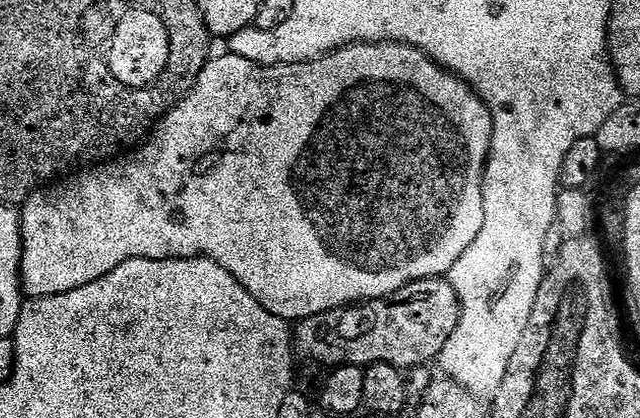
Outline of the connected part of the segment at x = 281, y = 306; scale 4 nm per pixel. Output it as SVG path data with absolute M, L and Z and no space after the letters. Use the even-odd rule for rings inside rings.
M356 42L356 43L354 43L354 45L353 45L353 46L345 46L345 48L344 48L344 49L342 49L342 50L334 50L334 51L333 51L333 52L331 52L331 54L328 54L328 55L326 55L326 57L325 57L325 58L317 58L317 59L316 59L316 60L312 60L312 61L311 61L311 62L301 62L301 63L300 63L300 64L296 64L296 65L295 65L295 66L261 66L261 65L260 65L260 64L256 64L256 63L255 63L255 62L253 62L253 61L252 61L252 60L248 60L248 59L247 59L247 58L246 58L246 55L245 55L245 53L242 53L242 52L225 52L225 53L226 53L226 54L222 54L222 55L220 55L220 56L219 56L219 58L217 58L217 56L216 56L216 57L213 57L213 58L212 58L212 59L211 59L211 60L210 60L210 61L208 61L208 62L207 62L207 64L206 64L206 66L205 66L205 67L203 67L203 69L202 69L202 71L201 71L201 72L200 72L200 74L199 74L199 76L198 76L198 79L197 79L197 81L196 81L196 83L195 83L195 85L194 85L194 86L193 86L193 89L192 89L192 90L191 90L191 91L190 91L190 93L189 93L189 94L187 94L187 95L186 95L186 97L185 97L185 98L183 98L183 99L182 99L182 101L181 101L181 102L179 102L179 103L178 103L178 105L177 105L177 106L174 106L174 107L172 107L172 108L171 108L171 110L170 110L170 111L169 111L169 112L168 112L168 113L167 113L167 114L166 114L166 117L165 117L165 118L163 118L163 119L162 119L162 121L161 121L161 122L159 122L159 123L158 123L158 124L157 124L157 125L156 125L156 126L154 126L154 128L153 128L153 130L152 130L152 133L151 133L151 134L150 134L150 135L149 135L149 137L147 137L147 138L146 138L146 139L145 139L145 142L144 142L144 144L142 144L142 145L139 145L139 146L138 146L138 147L137 147L137 148L134 148L134 149L131 149L131 150L130 150L130 151L129 151L129 152L127 152L127 153L125 153L125 154L123 154L123 155L121 155L121 156L119 156L119 157L117 157L117 158L115 158L115 159L113 159L113 160L111 160L111 161L109 161L109 162L103 162L103 163L101 163L101 164L99 164L99 165L97 165L97 166L91 166L91 167L89 167L89 168L83 168L83 169L81 169L81 170L79 170L79 171L77 171L77 172L75 172L75 173L73 173L73 174L71 174L71 175L69 175L69 176L67 176L67 177L65 177L65 178L63 178L63 179L61 179L61 180L59 180L59 181L57 181L57 182L55 182L55 183L53 183L53 184L47 184L47 185L45 185L45 186L43 186L43 187L41 187L41 188L39 188L39 189L37 189L37 190L35 190L35 192L34 192L34 195L33 195L33 196L31 196L31 198L29 198L29 200L27 200L27 202L26 202L26 203L24 203L24 205L23 205L23 206L22 206L22 207L21 207L21 210L20 210L20 217L21 217L21 219L22 219L22 293L23 293L23 295L25 295L25 297L26 297L26 298L27 298L27 299L31 299L31 298L47 298L47 297L48 297L48 296L60 296L60 295L61 295L61 294L67 294L67 293L68 293L68 292L72 292L72 291L73 291L73 290L75 290L75 289L76 289L76 288L84 288L84 284L92 284L92 280L100 280L100 276L108 276L108 272L112 272L112 271L113 271L113 270L115 270L115 269L116 269L116 268L120 268L120 264L124 264L124 263L125 263L125 262L127 262L127 261L128 261L128 260L132 260L132 259L133 259L133 258L143 258L143 259L144 259L144 260L160 260L160 261L161 261L161 262L163 262L163 261L164 261L164 260L176 260L176 259L177 259L177 258L201 258L201 257L204 257L204 258L207 258L207 259L208 259L208 260L212 260L212 261L213 261L213 262L215 262L215 263L216 263L216 264L220 264L220 268L224 268L224 272L228 272L228 273L229 273L229 274L230 274L230 275L231 275L231 276L233 276L233 277L234 277L234 279L236 279L236 280L237 280L237 281L238 281L238 283L239 283L239 284L241 284L241 286L242 286L242 287L244 287L244 289L246 289L246 291L248 291L248 293L250 293L250 294L251 294L251 295L252 295L252 297L254 297L254 298L255 298L255 300L257 300L257 301L258 301L258 303L260 303L260 305L261 305L261 306L263 306L263 308L265 308L265 309L266 309L266 310L267 310L267 311L268 311L268 312L272 312L272 316L280 316L280 317L281 317L281 318L283 318L283 319L284 319L284 321L285 321L285 322L289 322L289 323L291 323L291 324L297 324L297 323L299 323L299 322L301 322L301 321L302 321L302 319L304 319L304 318L311 318L311 317L312 317L312 316L316 316L316 315L317 315L317 314L323 314L323 313L324 313L324 312L328 312L328 311L329 311L329 310L341 310L341 309L343 309L343 308L345 308L345 307L347 307L347 306L352 306L352 305L355 305L355 304L361 304L361 303L364 303L364 302L372 302L372 301L374 301L374 299L376 299L376 298L387 298L387 297L388 297L388 295L390 295L390 294L395 294L395 293L396 293L396 292L397 292L397 290L399 290L399 289L400 289L400 288L404 288L404 287L405 287L405 286L406 286L406 285L408 285L408 284L409 284L409 283L410 283L410 282L419 282L419 281L420 281L420 280L424 280L424 279L425 279L425 278L440 278L440 277L443 277L443 276L446 276L446 275L449 275L449 273L450 273L450 269L451 269L451 268L452 268L452 264L456 264L456 260L460 260L460 256L464 256L464 252L465 252L465 251L466 251L466 249L467 249L467 248L468 248L468 247L469 247L469 246L470 246L470 245L471 245L471 244L472 244L472 240L476 240L476 236L480 236L480 228L484 228L484 188L483 188L483 187L482 187L482 179L483 179L483 178L485 178L485 176L486 176L486 162L487 162L487 160L489 160L489 158L490 158L490 145L491 145L491 144L492 144L492 132L493 132L493 131L494 131L494 121L493 121L493 120L492 120L492 116L491 116L491 115L490 115L490 110L489 110L489 109L488 109L488 108L487 108L487 107L486 107L486 101L484 101L484 99L482 99L482 98L481 98L481 96L480 96L480 95L478 95L478 94L477 94L477 92L475 92L475 91L474 91L474 90L471 90L471 89L470 89L470 86L469 86L469 84L467 84L467 82L465 82L465 81L464 81L464 79L463 79L463 78L458 78L458 77L456 77L456 76L455 76L455 75L454 75L454 74L451 74L451 73L450 73L450 71L449 71L449 70L445 70L445 68L444 68L444 67L443 67L443 66L439 66L439 65L438 65L438 63L436 63L436 62L434 62L434 61L432 61L432 60L431 60L431 59L430 59L430 57L429 57L429 56L427 56L427 55L426 55L426 53L424 53L424 51L423 51L423 50L417 50L417 48L416 48L416 47L415 47L415 46L409 46L409 45L408 45L408 44L404 44L404 43L403 43L403 42Z

